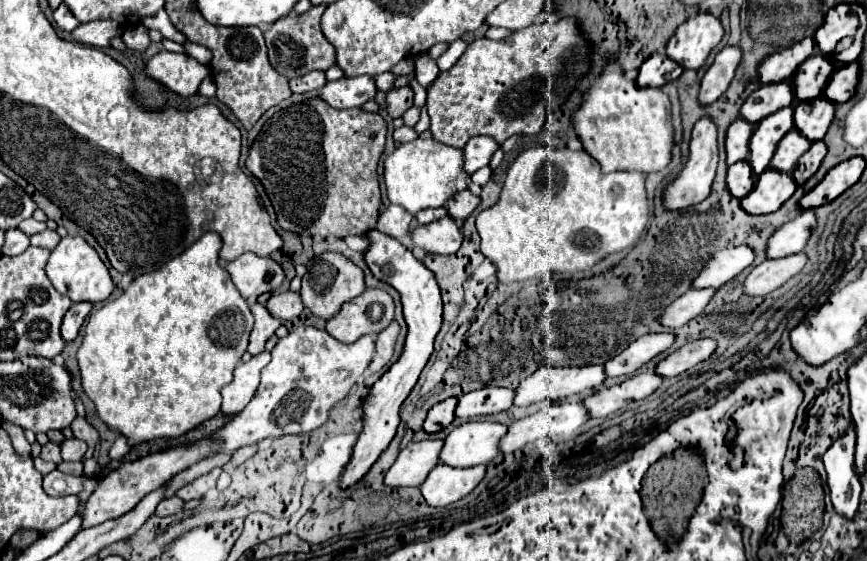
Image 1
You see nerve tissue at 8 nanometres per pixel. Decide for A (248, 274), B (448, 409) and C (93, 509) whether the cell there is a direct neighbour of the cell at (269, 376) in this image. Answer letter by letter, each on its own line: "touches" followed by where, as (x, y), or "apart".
A: apart
B: apart
C: touches (215, 443)

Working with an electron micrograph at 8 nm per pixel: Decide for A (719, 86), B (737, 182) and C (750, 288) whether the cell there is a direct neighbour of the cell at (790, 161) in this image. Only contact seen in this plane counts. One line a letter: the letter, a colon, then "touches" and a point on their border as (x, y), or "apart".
A: apart
B: apart
C: apart

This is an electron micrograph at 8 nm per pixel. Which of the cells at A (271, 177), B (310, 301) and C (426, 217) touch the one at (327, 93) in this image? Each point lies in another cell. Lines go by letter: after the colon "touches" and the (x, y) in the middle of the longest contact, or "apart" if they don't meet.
A: touches (337, 108)
B: apart
C: apart

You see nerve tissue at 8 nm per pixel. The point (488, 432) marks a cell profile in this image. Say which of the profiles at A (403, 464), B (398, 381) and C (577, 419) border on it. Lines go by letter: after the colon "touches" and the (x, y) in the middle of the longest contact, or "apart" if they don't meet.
A: touches (440, 451)
B: apart
C: touches (500, 437)

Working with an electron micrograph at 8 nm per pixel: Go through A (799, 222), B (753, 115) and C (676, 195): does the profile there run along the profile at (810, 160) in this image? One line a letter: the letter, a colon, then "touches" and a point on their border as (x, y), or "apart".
A: apart
B: apart
C: apart

